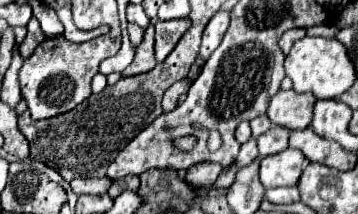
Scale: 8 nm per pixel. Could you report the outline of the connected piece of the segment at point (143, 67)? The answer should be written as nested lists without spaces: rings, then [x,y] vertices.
[[[149,25],[145,29],[145,37],[141,41],[141,45],[137,47],[137,55],[133,59],[133,63],[121,73],[123,77],[127,75],[139,75],[139,73],[147,73],[157,65],[155,55],[153,55],[153,25]]]

